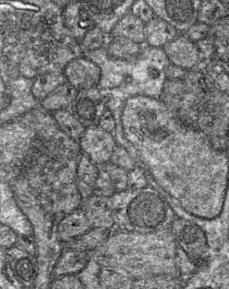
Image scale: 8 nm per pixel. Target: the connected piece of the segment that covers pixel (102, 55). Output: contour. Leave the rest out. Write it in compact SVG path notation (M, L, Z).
M146 45L134 59L117 59L109 55L106 46L102 46L94 50L83 49L82 56L100 68L100 80L96 87L104 99L106 109L111 111L114 117L115 128L113 134L116 144L123 147L134 160L144 163L138 150L125 137L122 125L122 113L126 101L132 96L160 97L164 82L167 80L166 69L171 64L164 49L162 47Z

